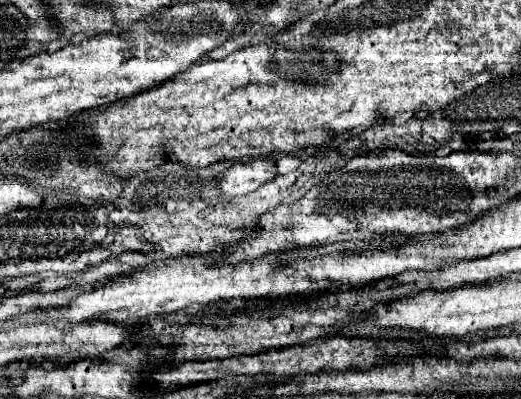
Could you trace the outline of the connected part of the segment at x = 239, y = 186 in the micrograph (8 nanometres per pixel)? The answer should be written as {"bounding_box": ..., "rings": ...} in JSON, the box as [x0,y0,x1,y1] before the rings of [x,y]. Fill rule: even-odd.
{"bounding_box":[218,159,278,196],"rings":[[[259,159],[248,163],[240,162],[222,174],[222,178],[218,180],[218,188],[224,194],[244,196],[266,182],[274,180],[276,176],[278,176],[276,162],[273,160]]]}

